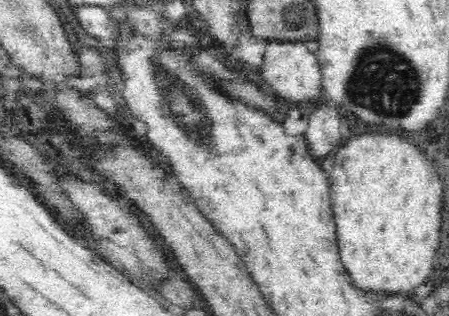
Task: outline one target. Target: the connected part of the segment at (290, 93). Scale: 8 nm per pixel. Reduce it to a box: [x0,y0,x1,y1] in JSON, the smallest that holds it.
[259,40,322,103]

